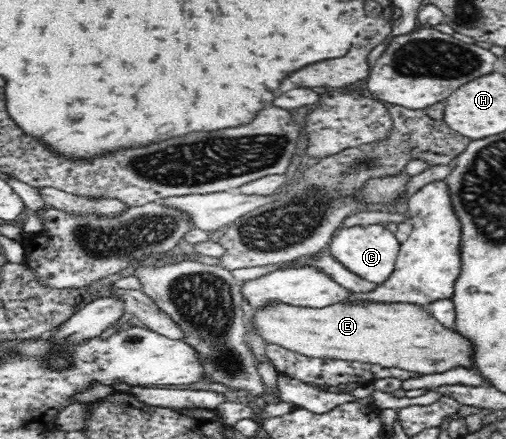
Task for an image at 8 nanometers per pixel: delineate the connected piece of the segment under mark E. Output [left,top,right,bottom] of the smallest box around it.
[253,301,475,374]

